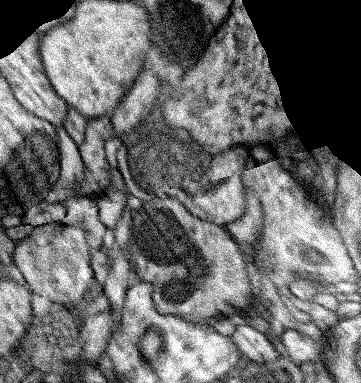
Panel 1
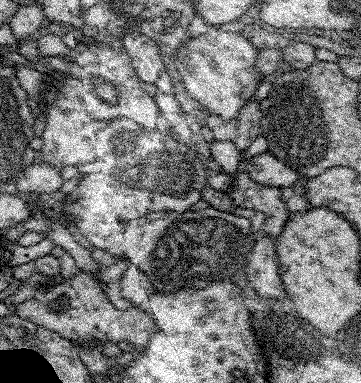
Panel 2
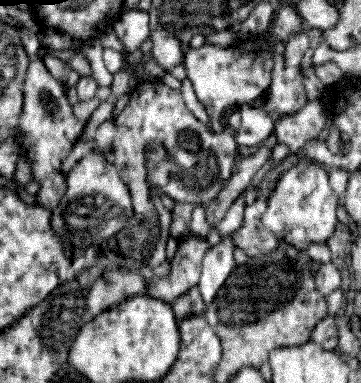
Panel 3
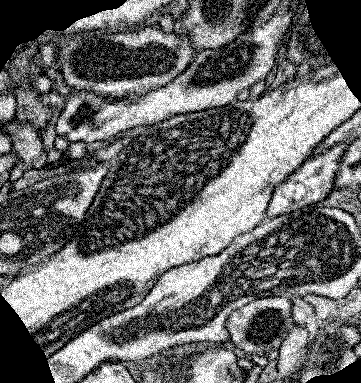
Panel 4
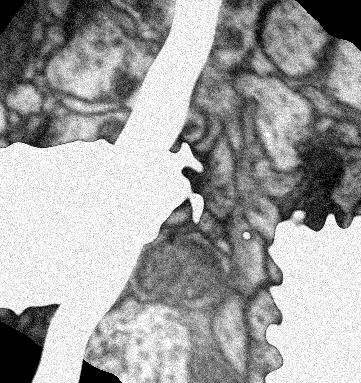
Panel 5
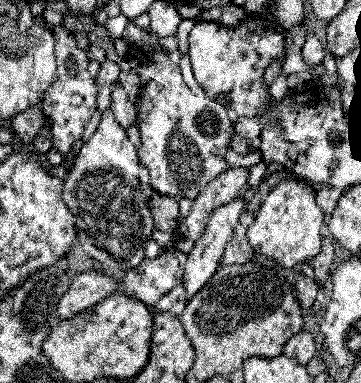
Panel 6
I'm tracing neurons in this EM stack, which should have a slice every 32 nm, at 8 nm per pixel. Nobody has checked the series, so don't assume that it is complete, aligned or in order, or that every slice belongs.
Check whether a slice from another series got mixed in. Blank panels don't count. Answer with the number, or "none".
4

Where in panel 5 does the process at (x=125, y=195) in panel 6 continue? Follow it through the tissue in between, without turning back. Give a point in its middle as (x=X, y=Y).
(x=160, y=265)

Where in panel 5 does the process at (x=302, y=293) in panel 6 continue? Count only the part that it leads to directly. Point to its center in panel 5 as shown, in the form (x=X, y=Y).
(x=345, y=130)

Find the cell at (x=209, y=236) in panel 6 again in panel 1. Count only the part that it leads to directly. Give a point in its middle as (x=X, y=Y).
(x=70, y=173)

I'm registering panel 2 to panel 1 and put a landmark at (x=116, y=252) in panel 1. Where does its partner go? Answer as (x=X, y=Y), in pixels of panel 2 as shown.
(x=193, y=131)

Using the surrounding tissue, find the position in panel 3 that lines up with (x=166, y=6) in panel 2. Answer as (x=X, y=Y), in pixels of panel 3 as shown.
(x=356, y=140)

